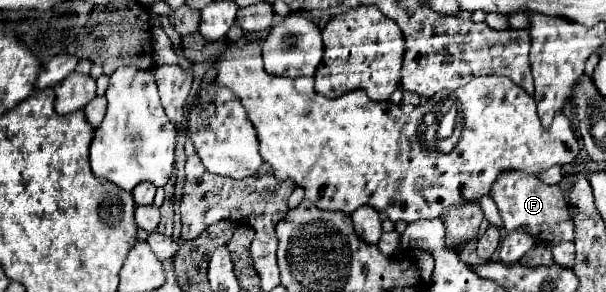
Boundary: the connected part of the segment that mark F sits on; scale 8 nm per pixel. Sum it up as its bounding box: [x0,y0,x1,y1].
[492,171,574,245]

